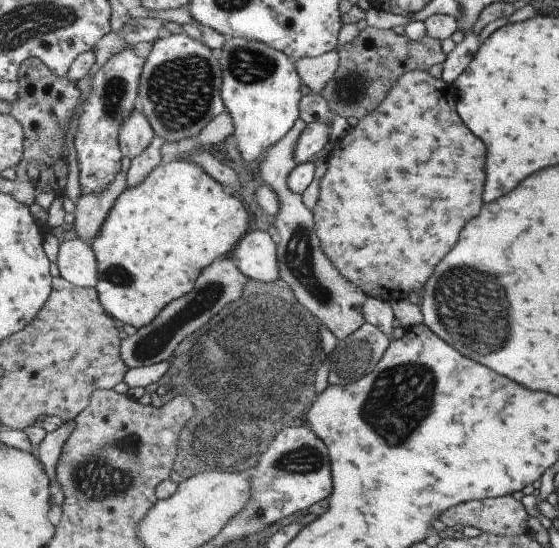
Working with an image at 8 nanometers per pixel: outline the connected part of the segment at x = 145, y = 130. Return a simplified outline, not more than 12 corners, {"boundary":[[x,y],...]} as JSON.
{"boundary":[[138,106],[124,124],[119,141],[133,161],[152,146],[151,120]]}

